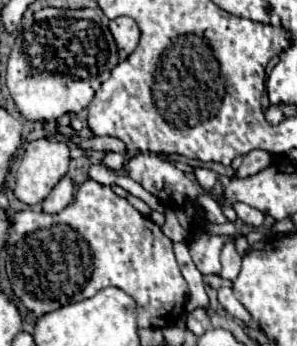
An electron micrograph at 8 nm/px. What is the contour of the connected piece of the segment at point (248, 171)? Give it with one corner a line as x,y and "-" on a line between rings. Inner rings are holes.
252,150
242,158
242,164
240,164
236,176
240,176
240,178
252,176
270,164
272,164
272,154
268,154
266,150

